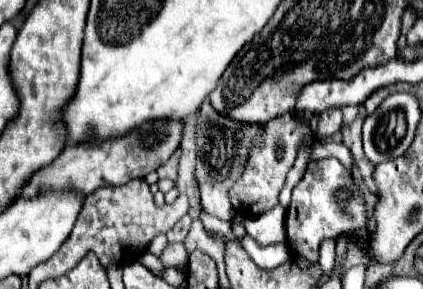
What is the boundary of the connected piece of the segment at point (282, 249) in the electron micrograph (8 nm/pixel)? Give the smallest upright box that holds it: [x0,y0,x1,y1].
[241,236,291,270]

